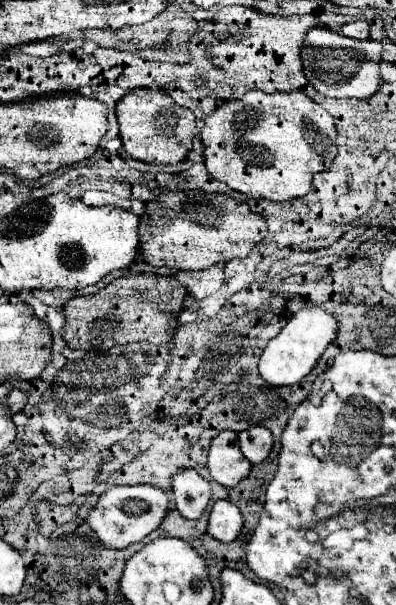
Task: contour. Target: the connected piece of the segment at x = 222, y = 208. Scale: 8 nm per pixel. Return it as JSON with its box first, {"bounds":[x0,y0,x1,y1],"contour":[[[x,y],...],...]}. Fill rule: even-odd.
{"bounds":[140,190,268,270],"contour":[[[200,190],[164,192],[144,204],[140,216],[140,256],[150,266],[168,266],[174,270],[204,270],[232,258],[246,258],[252,248],[268,234],[266,220],[250,212],[248,204],[236,202],[226,194],[208,194]]]}

